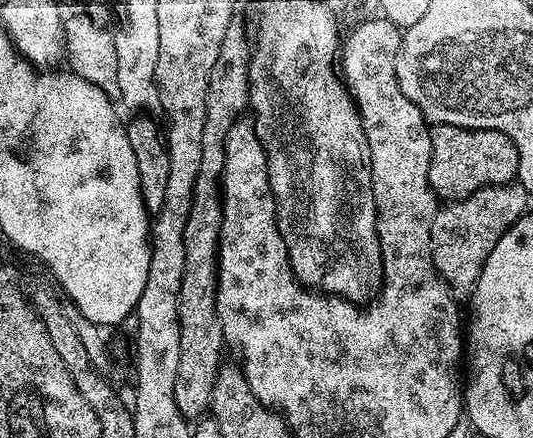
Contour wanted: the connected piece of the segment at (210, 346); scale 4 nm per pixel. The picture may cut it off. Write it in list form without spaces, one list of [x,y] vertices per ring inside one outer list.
[[[240,19],[232,20],[226,27],[226,39],[222,39],[222,51],[218,51],[218,60],[210,71],[210,83],[206,91],[206,127],[202,127],[202,165],[198,167],[198,179],[194,183],[190,219],[186,219],[184,232],[186,271],[182,275],[178,307],[182,340],[178,354],[178,380],[174,382],[174,403],[178,403],[178,411],[186,419],[200,416],[203,418],[209,412],[214,379],[222,364],[220,356],[226,352],[224,332],[216,310],[216,267],[220,255],[222,225],[220,178],[224,176],[224,144],[230,127],[241,120],[249,108],[248,65],[252,61],[252,50],[250,33],[248,37]]]

